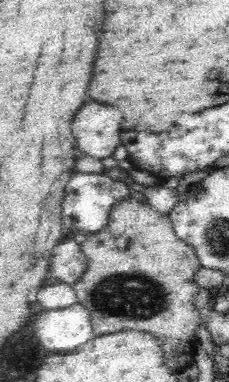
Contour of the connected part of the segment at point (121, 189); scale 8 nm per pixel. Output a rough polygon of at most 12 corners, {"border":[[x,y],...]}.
{"border":[[75,172],[62,203],[64,236],[104,230],[132,199],[124,180]]}

